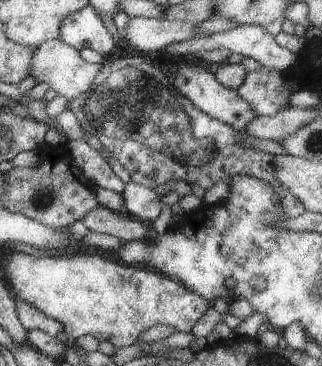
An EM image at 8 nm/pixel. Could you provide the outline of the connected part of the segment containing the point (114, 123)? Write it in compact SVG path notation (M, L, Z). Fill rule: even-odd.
M121 51L105 58L101 70L95 74L95 80L89 85L89 90L69 99L66 108L73 113L84 134L91 134L97 138L101 146L111 152L127 170L130 181L139 186L154 189L171 179L179 179L190 185L197 184L205 191L215 182L223 182L229 186L231 176L243 174L269 184L279 196L279 206L285 216L296 217L304 211L301 202L273 176L273 155L241 146L241 131L229 128L227 123L223 124L193 106L193 102L181 96L179 90L171 84L170 77L162 74L142 55Z

